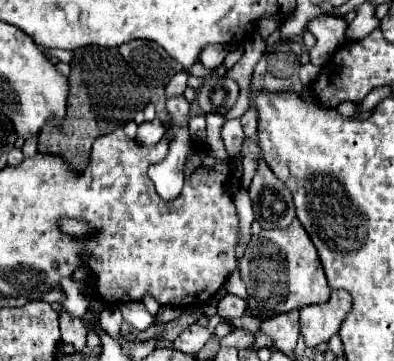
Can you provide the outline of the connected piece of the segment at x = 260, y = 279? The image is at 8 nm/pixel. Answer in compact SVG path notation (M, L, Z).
M294 219L286 229L252 235L240 263L240 273L248 287L248 305L260 313L260 319L302 309L312 303L326 303L330 297L318 251L298 219Z

